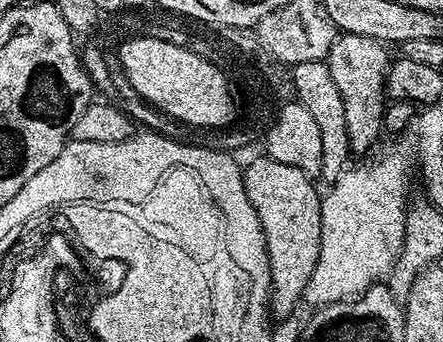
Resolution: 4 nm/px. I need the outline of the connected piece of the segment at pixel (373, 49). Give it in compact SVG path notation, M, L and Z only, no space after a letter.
M345 33L336 36L333 47L326 55L327 70L345 103L345 123L349 127L352 154L370 154L379 132L385 129L385 90L387 88L388 46L365 35Z

